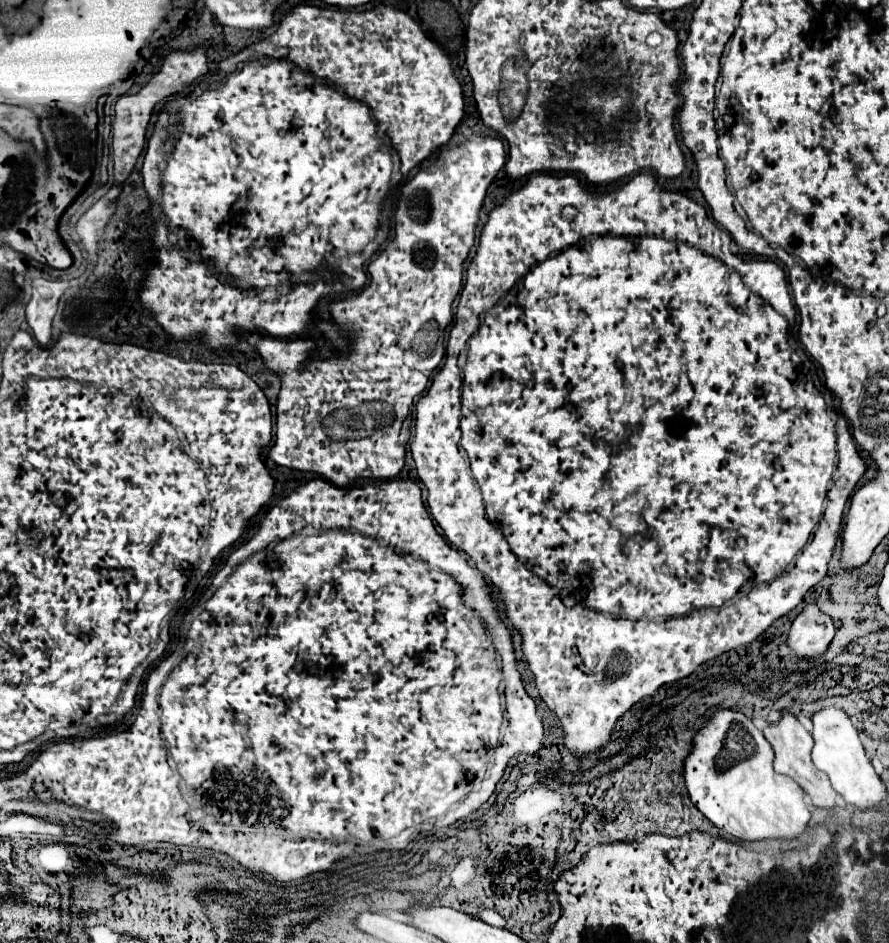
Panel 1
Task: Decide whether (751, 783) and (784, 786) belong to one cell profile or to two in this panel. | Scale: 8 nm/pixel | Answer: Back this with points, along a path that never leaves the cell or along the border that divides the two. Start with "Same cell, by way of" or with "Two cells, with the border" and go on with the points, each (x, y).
Same cell, by way of (766, 788)

